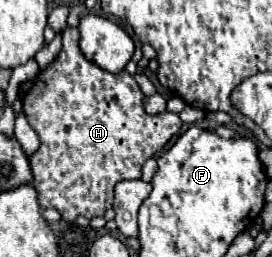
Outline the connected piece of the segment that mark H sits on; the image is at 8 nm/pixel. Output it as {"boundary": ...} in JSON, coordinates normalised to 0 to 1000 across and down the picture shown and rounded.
{"boundary":[[[243,109],[228,125],[228,195],[206,233],[154,272],[88,389],[88,444],[110,490],[147,537],[147,576],[110,607],[110,646],[125,677],[118,724],[140,747],[147,809],[206,809],[243,864],[272,864],[287,840],[346,848],[382,840],[412,809],[419,716],[434,700],[515,693],[522,638],[596,591],[610,553],[662,514],[669,467],[654,444],[544,444],[529,428],[529,366],[500,311],[463,280],[404,288],[353,249],[324,241],[287,187],[287,117]]]}

